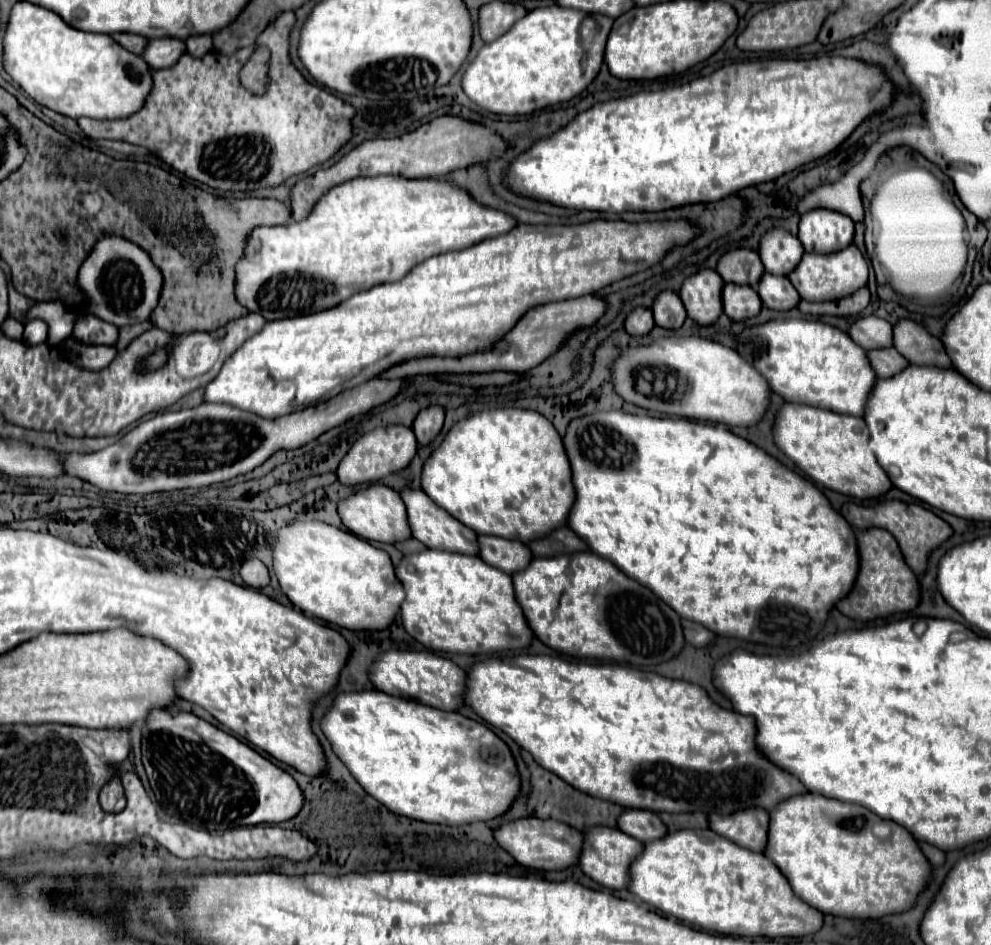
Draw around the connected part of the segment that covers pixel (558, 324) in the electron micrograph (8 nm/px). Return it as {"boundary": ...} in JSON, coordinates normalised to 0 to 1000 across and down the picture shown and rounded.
{"boundary":[[[590,312],[574,319],[562,319],[562,321],[552,321],[546,325],[536,327],[522,344],[518,350],[512,352],[512,359],[491,374],[479,374],[471,376],[465,380],[447,380],[447,378],[437,378],[437,380],[417,380],[411,384],[405,384],[393,393],[388,393],[384,399],[399,401],[399,399],[415,399],[415,397],[429,397],[429,395],[487,395],[487,393],[534,393],[542,386],[546,386],[552,378],[562,374],[566,365],[574,359],[576,352],[594,348],[598,346],[613,329],[613,321],[604,312]]]}

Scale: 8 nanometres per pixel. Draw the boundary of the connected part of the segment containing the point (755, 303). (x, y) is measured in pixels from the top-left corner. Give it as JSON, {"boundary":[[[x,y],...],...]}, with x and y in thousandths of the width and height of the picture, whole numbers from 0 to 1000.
{"boundary":[[[732,302],[730,306],[730,327],[738,340],[752,340],[764,335],[770,321],[758,304],[750,302]]]}

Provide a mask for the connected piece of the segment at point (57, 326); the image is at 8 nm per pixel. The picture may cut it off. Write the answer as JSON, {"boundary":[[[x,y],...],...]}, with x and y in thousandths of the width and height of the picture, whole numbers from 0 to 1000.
{"boundary":[[[49,319],[49,321],[37,321],[29,329],[27,338],[43,338],[49,344],[49,365],[60,365],[72,354],[78,331],[70,331],[64,325],[64,321]]]}

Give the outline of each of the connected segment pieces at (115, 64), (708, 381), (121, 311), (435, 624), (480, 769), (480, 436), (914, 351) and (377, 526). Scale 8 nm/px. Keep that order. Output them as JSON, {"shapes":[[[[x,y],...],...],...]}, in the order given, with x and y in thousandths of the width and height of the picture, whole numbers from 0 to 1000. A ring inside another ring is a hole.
{"shapes":[[[[19,1],[11,12],[5,35],[3,69],[31,105],[72,126],[128,126],[128,122],[138,120],[146,111],[146,105],[154,94],[154,71],[150,71],[144,60],[130,56],[110,37],[74,31],[58,14],[25,1]]],[[[669,357],[657,365],[627,374],[619,386],[621,414],[653,435],[760,452],[774,437],[778,410],[744,371],[707,357]]],[[[108,249],[94,259],[94,266],[82,280],[78,299],[90,314],[86,329],[118,346],[148,340],[162,312],[162,287],[154,283],[154,276],[146,270],[146,266],[142,266],[142,261],[118,249]]],[[[429,581],[425,585],[407,589],[407,594],[401,598],[399,604],[403,615],[409,619],[409,628],[411,628],[405,640],[407,663],[415,674],[419,674],[425,683],[429,683],[435,689],[487,693],[487,691],[530,687],[540,676],[540,670],[534,663],[526,647],[526,640],[520,634],[516,608],[491,598],[485,589]]],[[[386,731],[346,733],[328,757],[326,776],[366,835],[397,860],[409,865],[445,873],[493,869],[512,860],[526,837],[522,807],[512,786],[487,765],[465,754],[437,750],[421,742],[388,735]]],[[[493,433],[493,435],[485,435],[475,439],[469,446],[463,446],[449,462],[449,467],[445,469],[443,475],[439,475],[435,479],[435,484],[429,488],[427,494],[427,503],[425,503],[425,513],[427,520],[443,534],[447,537],[453,545],[457,545],[461,551],[465,551],[467,556],[471,556],[473,560],[477,560],[483,566],[499,566],[499,568],[508,568],[508,570],[518,570],[518,572],[526,572],[526,575],[536,575],[536,570],[546,570],[546,566],[554,566],[554,562],[560,562],[562,558],[570,558],[572,556],[572,545],[576,543],[576,537],[580,532],[580,513],[578,513],[578,501],[576,501],[576,490],[574,484],[570,481],[570,473],[566,469],[566,460],[562,458],[562,454],[556,450],[556,446],[552,441],[548,441],[542,435],[532,435],[532,433]]],[[[907,340],[901,346],[903,357],[903,369],[921,386],[941,386],[948,390],[964,390],[954,365],[935,352],[929,344],[923,340]]],[[[372,513],[370,517],[364,517],[362,522],[350,526],[342,532],[342,545],[348,558],[370,570],[370,572],[382,572],[382,575],[405,575],[415,570],[415,558],[411,551],[411,541],[405,524],[388,513]]]]}

